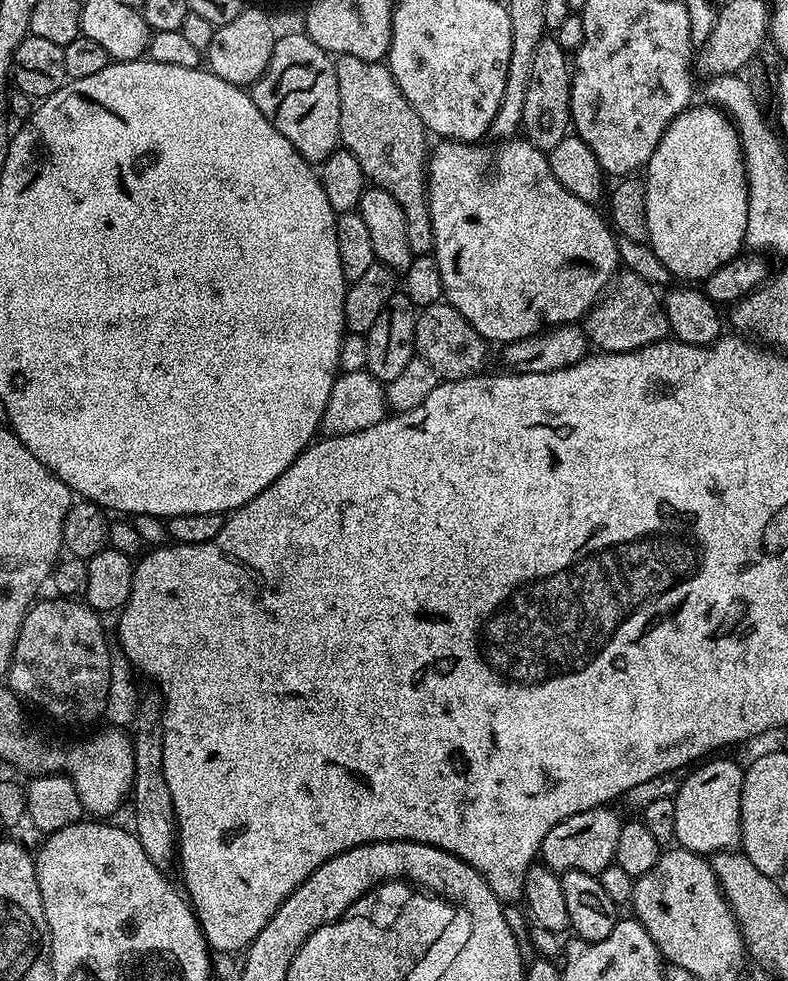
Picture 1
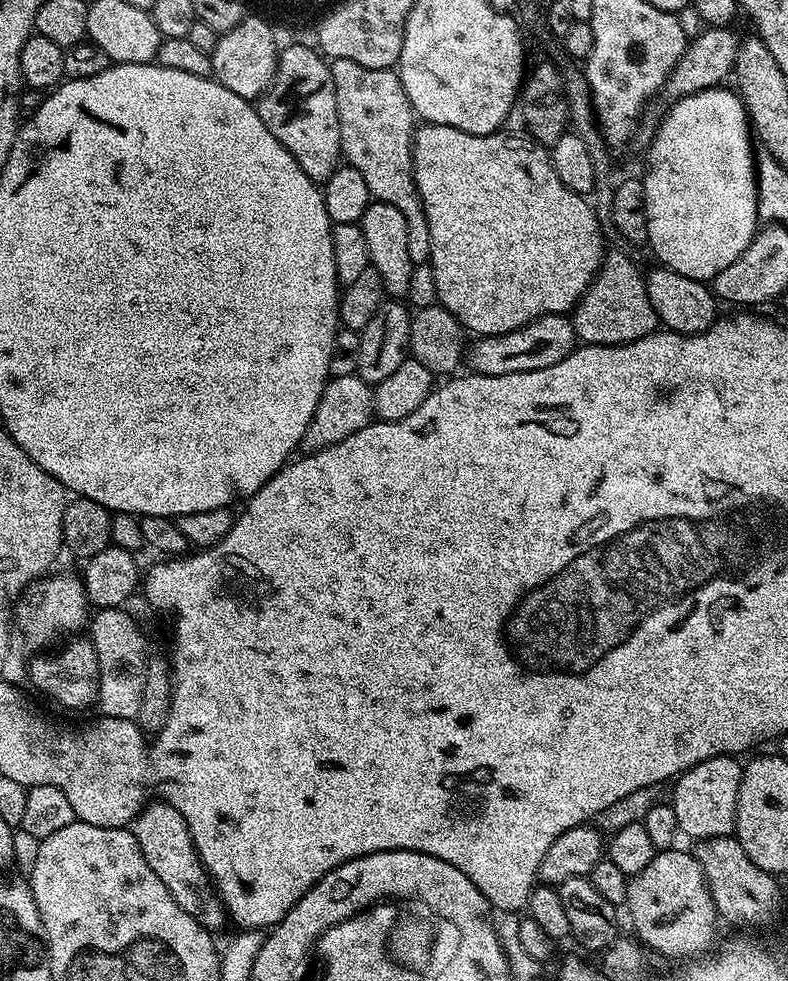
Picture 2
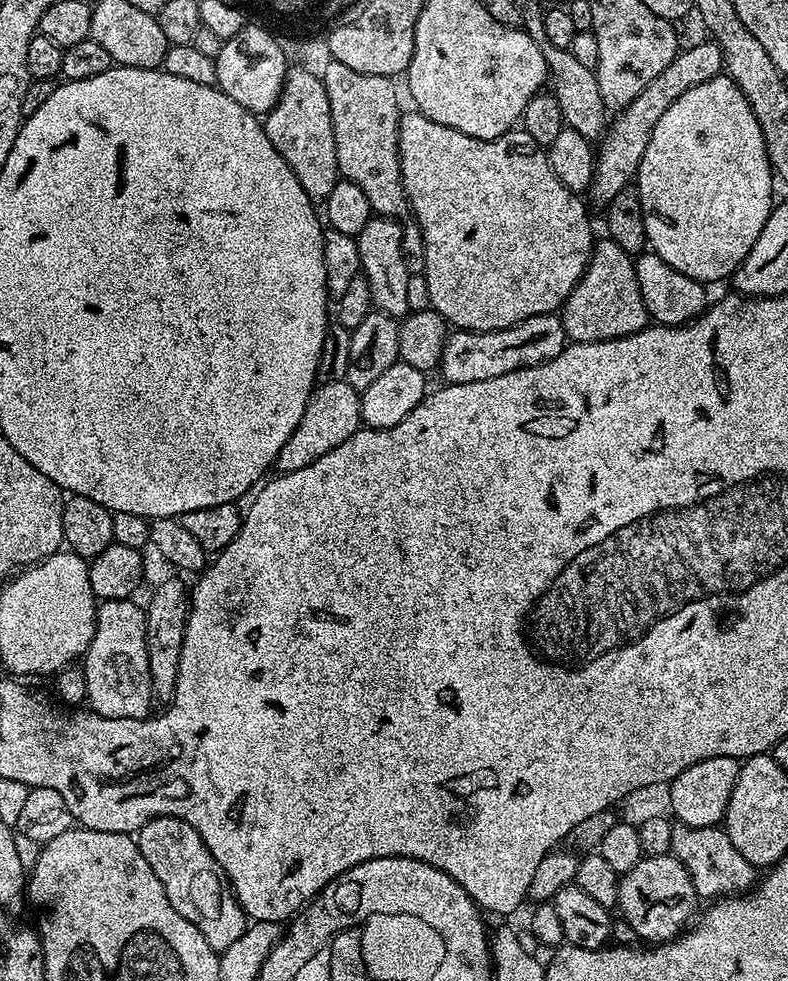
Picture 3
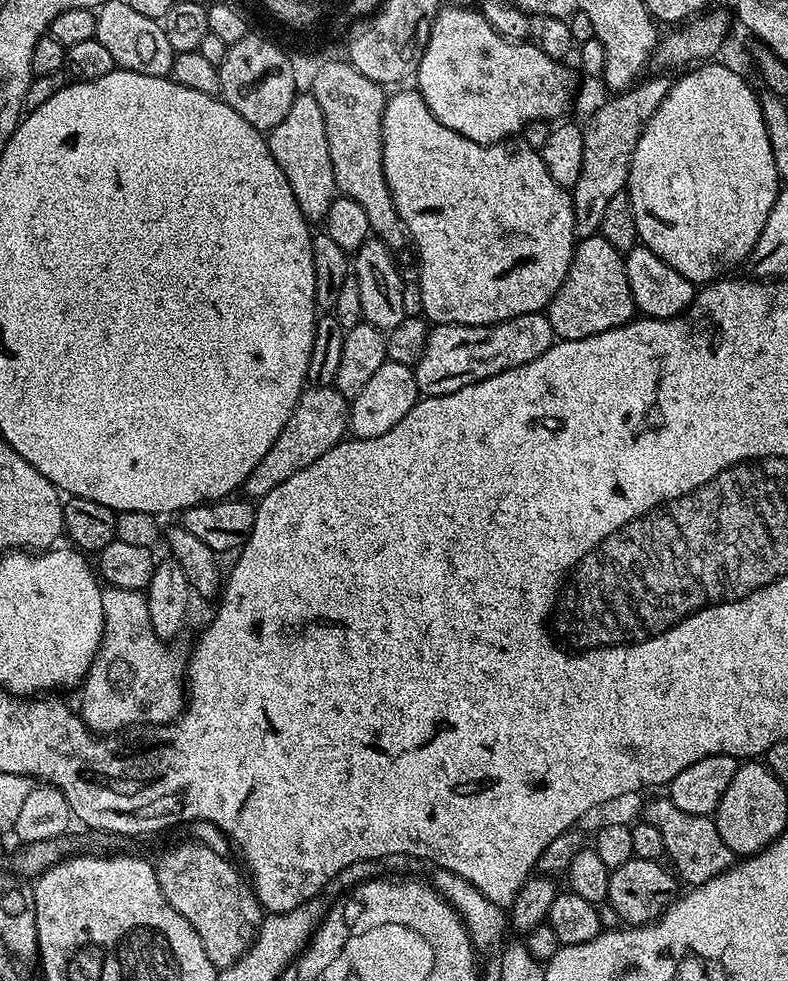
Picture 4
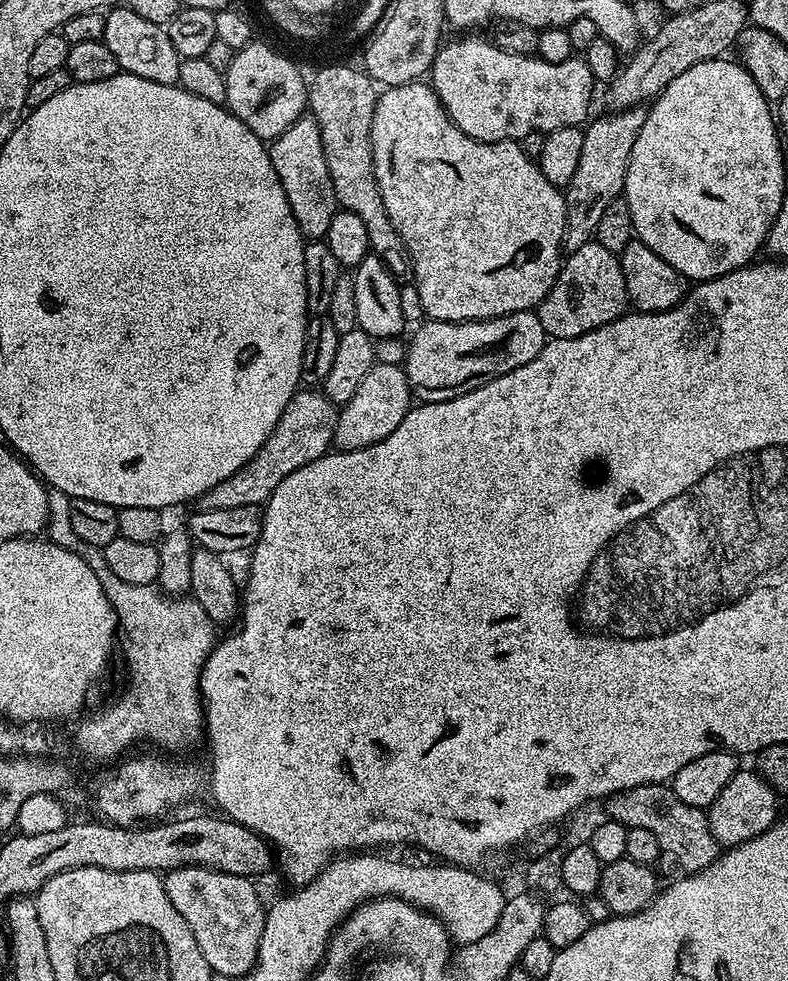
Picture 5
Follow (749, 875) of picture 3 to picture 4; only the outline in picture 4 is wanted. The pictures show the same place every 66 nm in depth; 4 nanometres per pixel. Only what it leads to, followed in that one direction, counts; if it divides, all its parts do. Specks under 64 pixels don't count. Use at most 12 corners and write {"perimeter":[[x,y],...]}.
{"perimeter":[[671,798],[642,816],[662,833],[664,855],[685,885],[732,867],[712,816]]}

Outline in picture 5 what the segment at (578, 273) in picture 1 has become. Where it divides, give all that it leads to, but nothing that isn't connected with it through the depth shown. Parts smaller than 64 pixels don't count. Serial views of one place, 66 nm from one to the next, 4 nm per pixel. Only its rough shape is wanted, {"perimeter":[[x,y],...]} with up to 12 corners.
{"perimeter":[[385,87],[374,178],[427,319],[531,312],[564,192]]}

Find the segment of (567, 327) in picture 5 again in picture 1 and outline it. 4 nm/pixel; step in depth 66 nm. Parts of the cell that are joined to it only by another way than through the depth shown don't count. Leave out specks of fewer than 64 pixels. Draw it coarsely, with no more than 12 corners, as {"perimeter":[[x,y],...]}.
{"perimeter":[[619,273],[582,321],[600,352],[670,336],[661,293]]}

